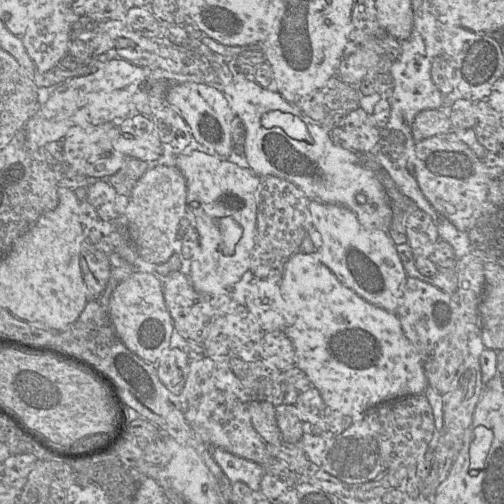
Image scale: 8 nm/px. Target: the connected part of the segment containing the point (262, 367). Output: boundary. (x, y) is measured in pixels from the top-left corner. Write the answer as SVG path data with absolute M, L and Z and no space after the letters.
M309 201L305 229L315 246L313 253L306 254L298 251L289 258L280 258L277 254L255 246L250 256L249 271L245 273L238 283L230 289L225 289L220 294L203 294L193 288L187 277L187 270L192 261L188 254L183 253L183 250L181 250L181 253L174 253L163 263L149 263L138 256L133 265L135 270L150 273L160 281L165 304L172 317L175 330L186 341L192 341L198 345L198 349L201 348L198 357L189 359L189 373L183 390L179 394L179 406L189 426L195 435L209 447L222 448L236 456L260 465L263 465L269 459L269 453L266 444L253 428L248 405L251 401L270 402L274 388L278 386L276 378L283 371L294 366L300 368L305 372L312 386L319 391L326 407L348 414L352 416L354 421L361 418L368 409L383 402L408 395L424 394L428 385L441 395L446 394L465 359L471 353L474 357L480 357L480 354L485 349L481 339L478 311L485 286L484 261L477 255L469 253L460 259L456 259L454 271L456 273L457 287L452 295L448 295L425 281L409 277L389 233L385 230L365 228L358 221L356 215L344 206Z

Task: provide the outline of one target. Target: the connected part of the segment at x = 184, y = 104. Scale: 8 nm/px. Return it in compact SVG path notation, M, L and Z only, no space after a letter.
M186 82L172 86L167 92L167 100L180 113L198 143L214 150L222 158L227 158L235 149L232 139L231 122L236 115L221 91L208 84Z

